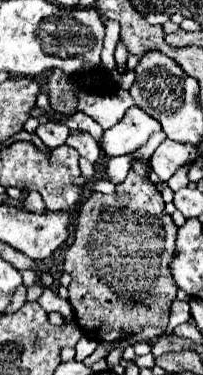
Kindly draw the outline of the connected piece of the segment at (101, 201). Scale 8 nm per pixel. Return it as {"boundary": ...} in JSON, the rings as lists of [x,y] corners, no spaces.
{"boundary":[[[136,162],[130,168],[128,178],[120,186],[116,186],[114,194],[92,192],[84,200],[78,214],[74,244],[66,250],[64,258],[64,272],[70,272],[74,276],[72,284],[68,286],[68,302],[74,310],[74,318],[82,334],[92,338],[94,342],[98,342],[98,338],[102,342],[116,342],[142,332],[144,326],[168,326],[170,304],[174,302],[178,290],[170,272],[176,232],[176,224],[168,214],[164,214],[164,200],[160,190],[148,180],[144,162]]]}

